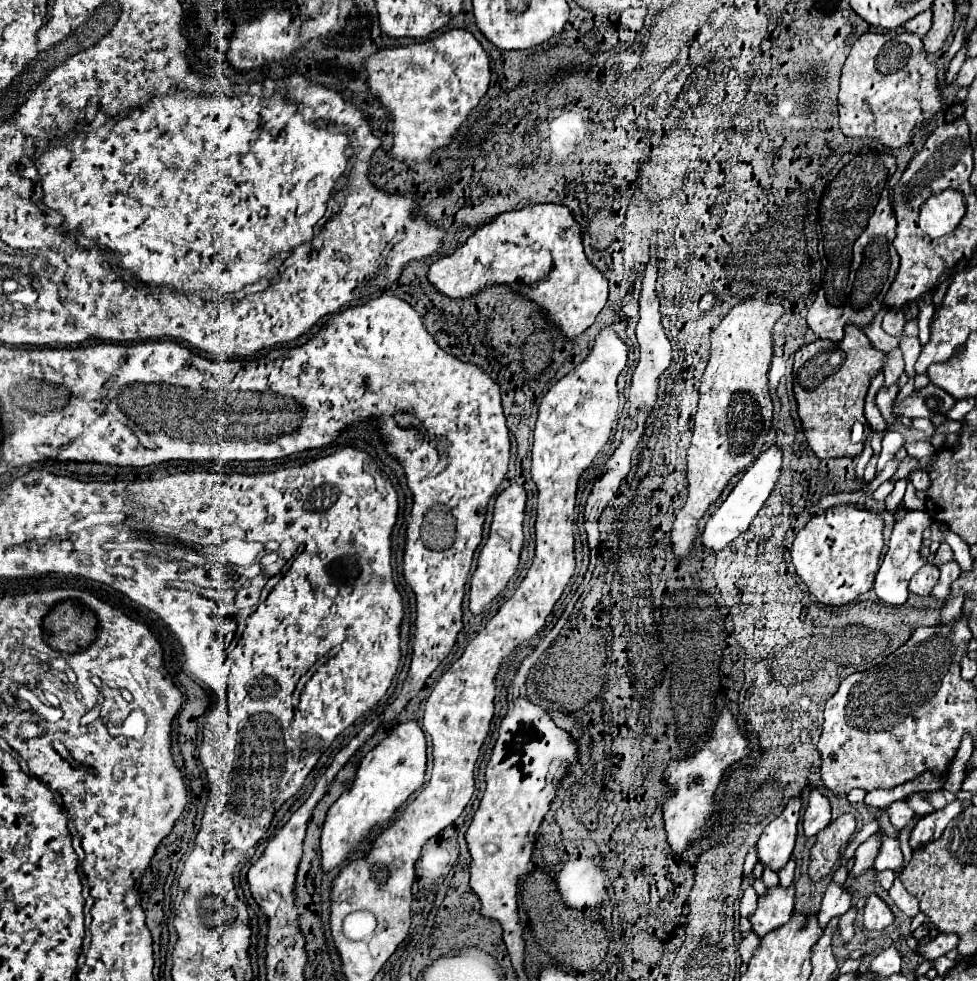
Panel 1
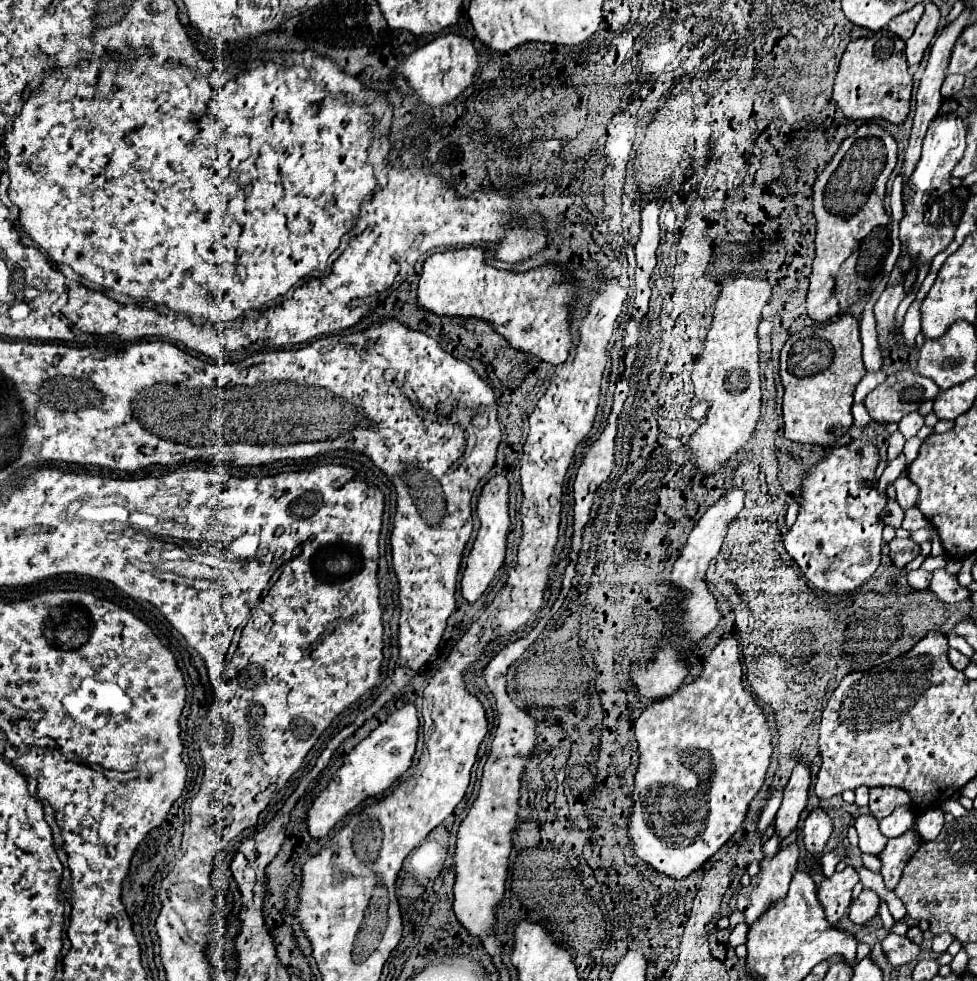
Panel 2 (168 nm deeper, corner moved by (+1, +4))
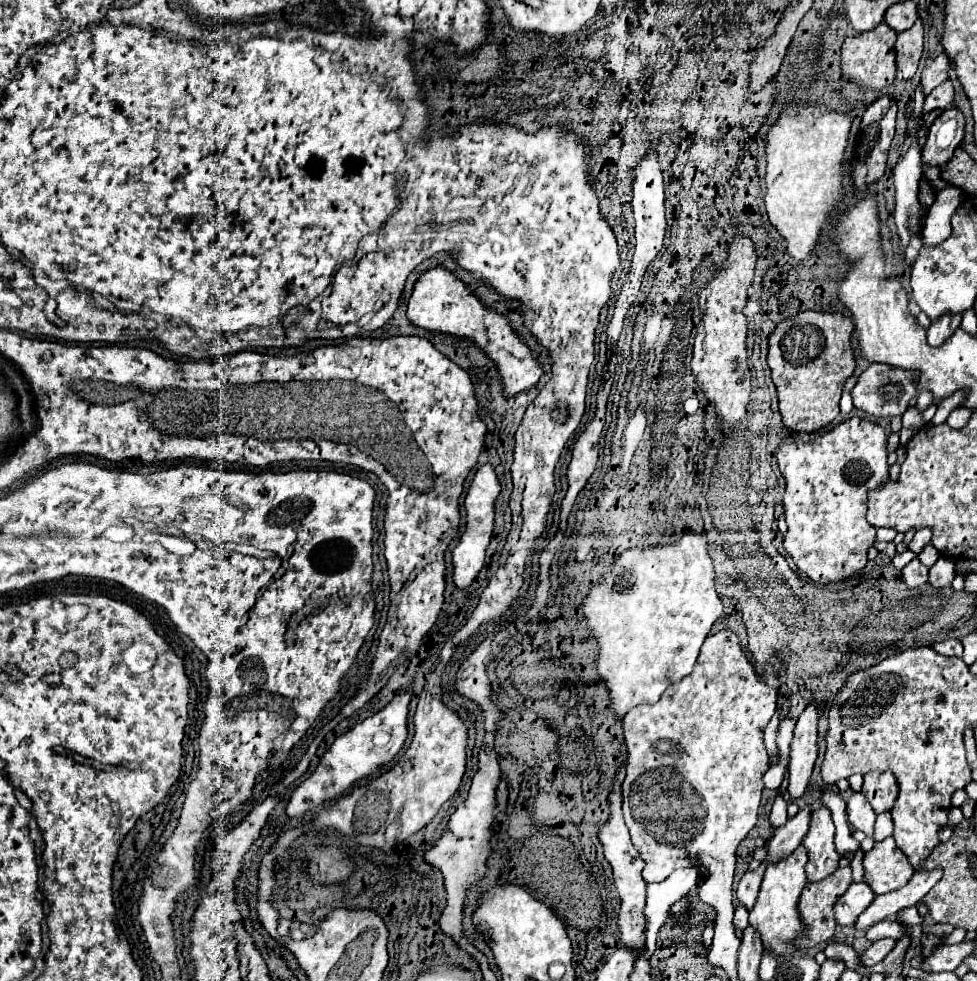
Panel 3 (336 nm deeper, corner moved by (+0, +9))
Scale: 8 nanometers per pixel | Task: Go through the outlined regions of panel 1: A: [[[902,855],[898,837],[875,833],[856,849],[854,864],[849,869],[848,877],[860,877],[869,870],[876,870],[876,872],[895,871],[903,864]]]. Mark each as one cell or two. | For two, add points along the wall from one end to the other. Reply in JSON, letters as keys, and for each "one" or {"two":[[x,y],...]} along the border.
{"A":{"two":[[880,833],[878,850],[872,865],[873,869]]}}

